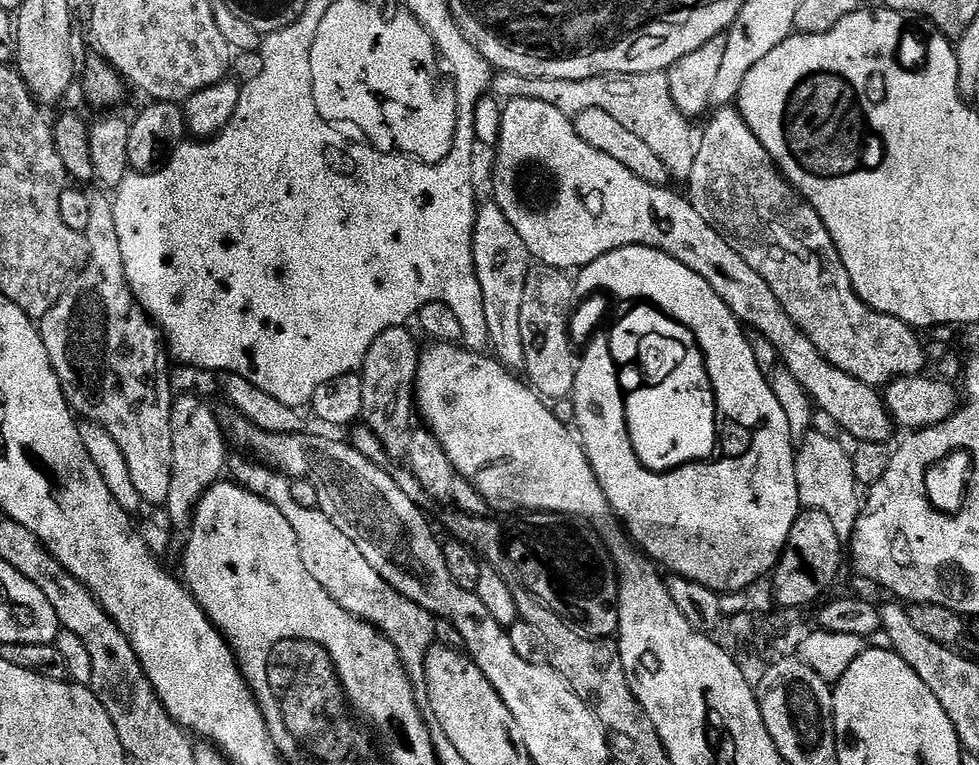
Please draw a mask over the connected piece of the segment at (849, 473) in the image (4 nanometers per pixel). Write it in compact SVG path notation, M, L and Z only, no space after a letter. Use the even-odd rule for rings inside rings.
M808 434L799 441L797 456L800 458L800 472L794 477L794 488L798 492L801 488L804 491L800 496L806 492L812 492L812 496L808 496L804 504L809 509L816 509L821 511L822 514L830 517L834 524L834 530L837 532L838 539L841 542L848 542L852 539L852 531L857 527L856 520L862 513L862 503L858 495L858 468L852 460L848 457L848 452L836 440L831 440L828 436L812 436Z

